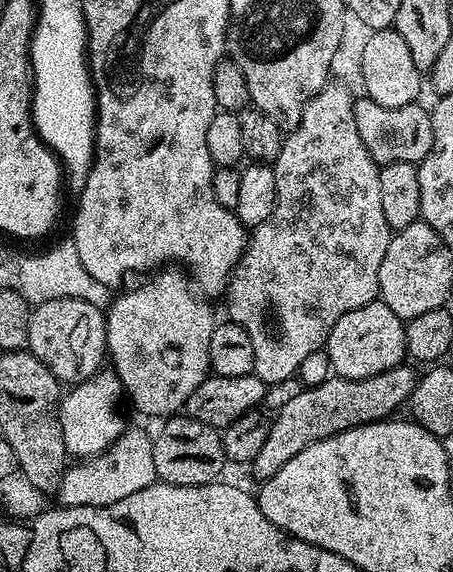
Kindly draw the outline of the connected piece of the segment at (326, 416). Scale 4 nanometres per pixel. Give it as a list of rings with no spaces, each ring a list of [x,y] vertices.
[[[403,364],[388,372],[380,372],[364,380],[352,380],[337,376],[327,377],[326,381],[315,386],[302,388],[278,410],[278,415],[269,423],[270,432],[260,452],[256,452],[252,469],[258,480],[276,476],[296,452],[304,452],[308,444],[336,436],[354,426],[363,426],[369,422],[385,422],[398,409],[410,401],[410,393],[416,383],[415,367]]]

